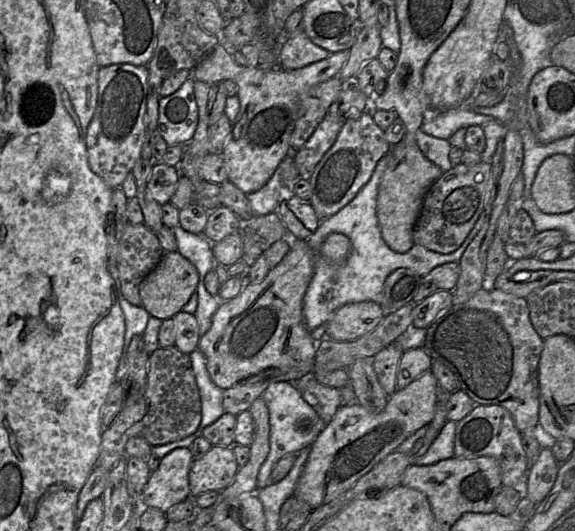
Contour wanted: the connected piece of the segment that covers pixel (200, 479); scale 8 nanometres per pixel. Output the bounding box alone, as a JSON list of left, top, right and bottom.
[190,445,239,498]

